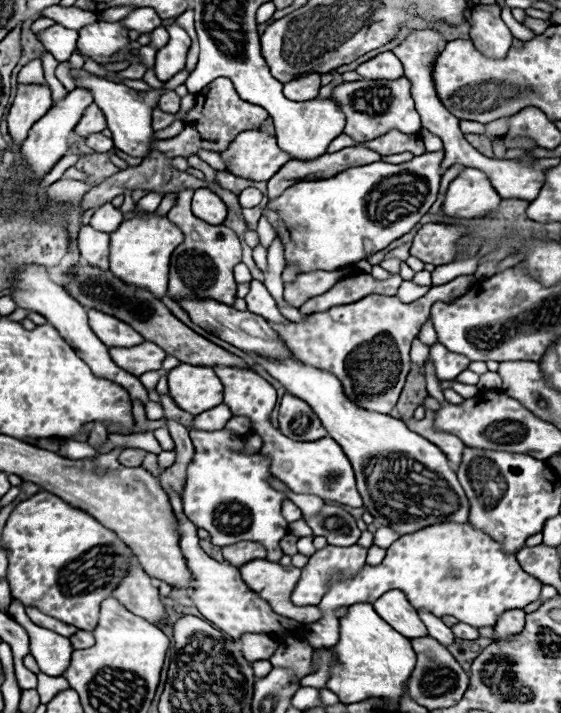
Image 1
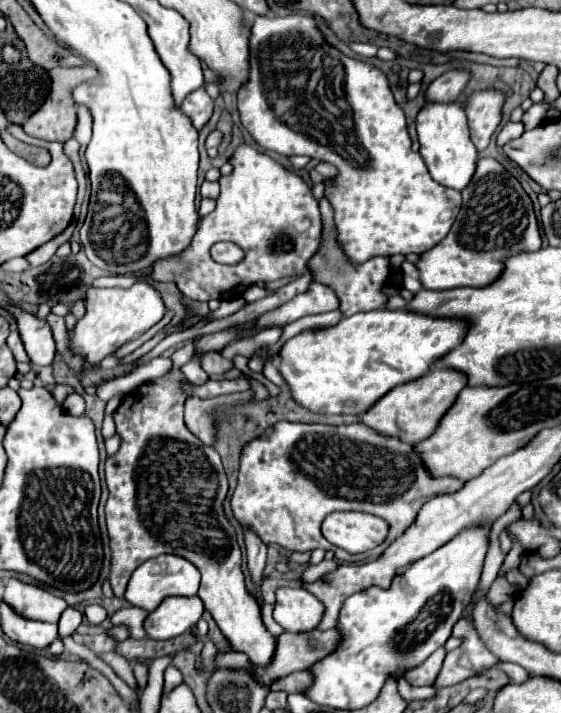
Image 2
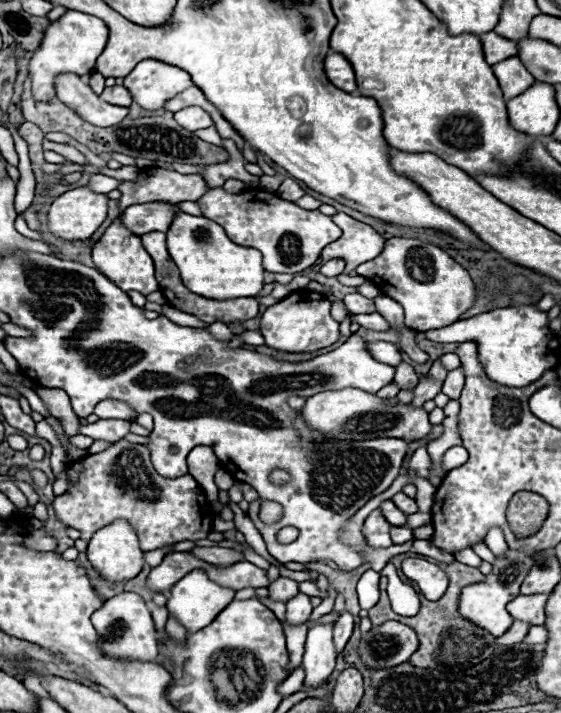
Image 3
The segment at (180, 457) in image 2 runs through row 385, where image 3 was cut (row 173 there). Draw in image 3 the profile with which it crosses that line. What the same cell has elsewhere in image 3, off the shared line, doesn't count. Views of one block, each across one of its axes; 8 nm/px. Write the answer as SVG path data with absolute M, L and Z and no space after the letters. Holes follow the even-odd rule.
M148 168L136 180L122 182L118 186L122 192L120 210L130 204L144 202L168 202L178 204L184 200L196 200L206 190L206 182L196 174L180 174L174 170Z

